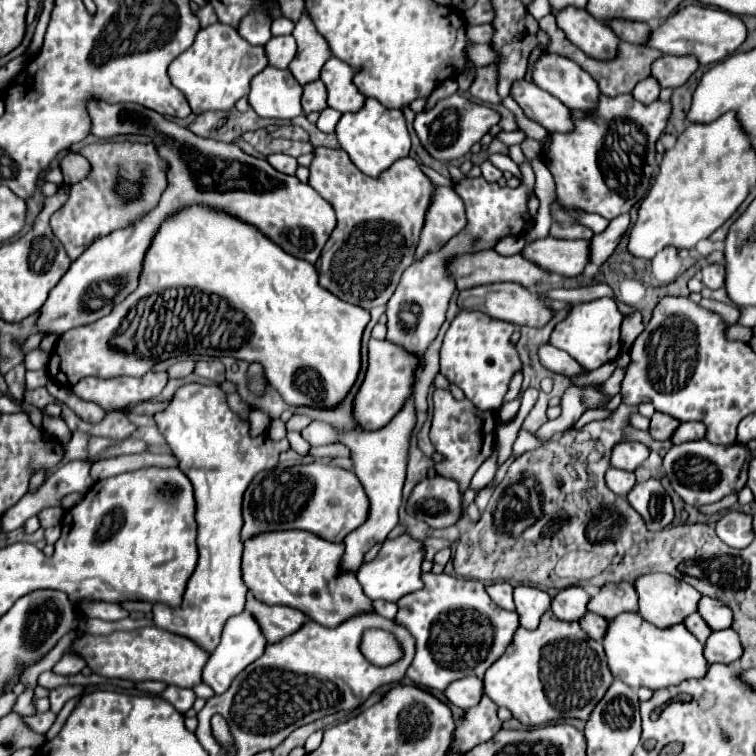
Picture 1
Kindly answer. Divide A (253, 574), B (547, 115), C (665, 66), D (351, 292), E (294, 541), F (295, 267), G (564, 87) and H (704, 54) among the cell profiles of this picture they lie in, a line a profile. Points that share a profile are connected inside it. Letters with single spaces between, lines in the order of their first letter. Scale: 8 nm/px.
A E
B
C
D
F
G
H

